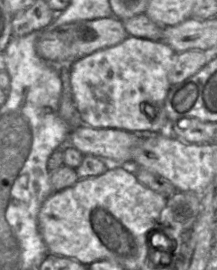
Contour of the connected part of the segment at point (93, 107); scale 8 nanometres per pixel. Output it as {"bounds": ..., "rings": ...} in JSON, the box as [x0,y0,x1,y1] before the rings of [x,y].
{"bounds":[69,36,176,132],"rings":[[[128,36],[121,43],[98,50],[69,63],[70,82],[75,106],[83,125],[98,129],[119,129],[128,132],[167,132],[169,119],[165,110],[165,99],[171,88],[168,74],[176,52],[163,41]]]}

